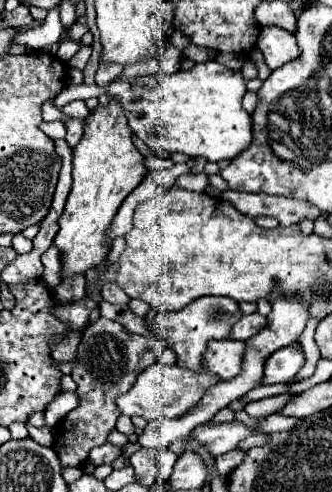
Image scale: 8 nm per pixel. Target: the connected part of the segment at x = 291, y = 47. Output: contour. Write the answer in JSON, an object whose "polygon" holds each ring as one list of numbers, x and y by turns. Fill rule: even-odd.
{"polygon":[[279,25,261,27,257,47,265,55,265,63,269,65,269,69,277,69,283,63,295,59,295,55,299,55,295,35,281,29]]}

